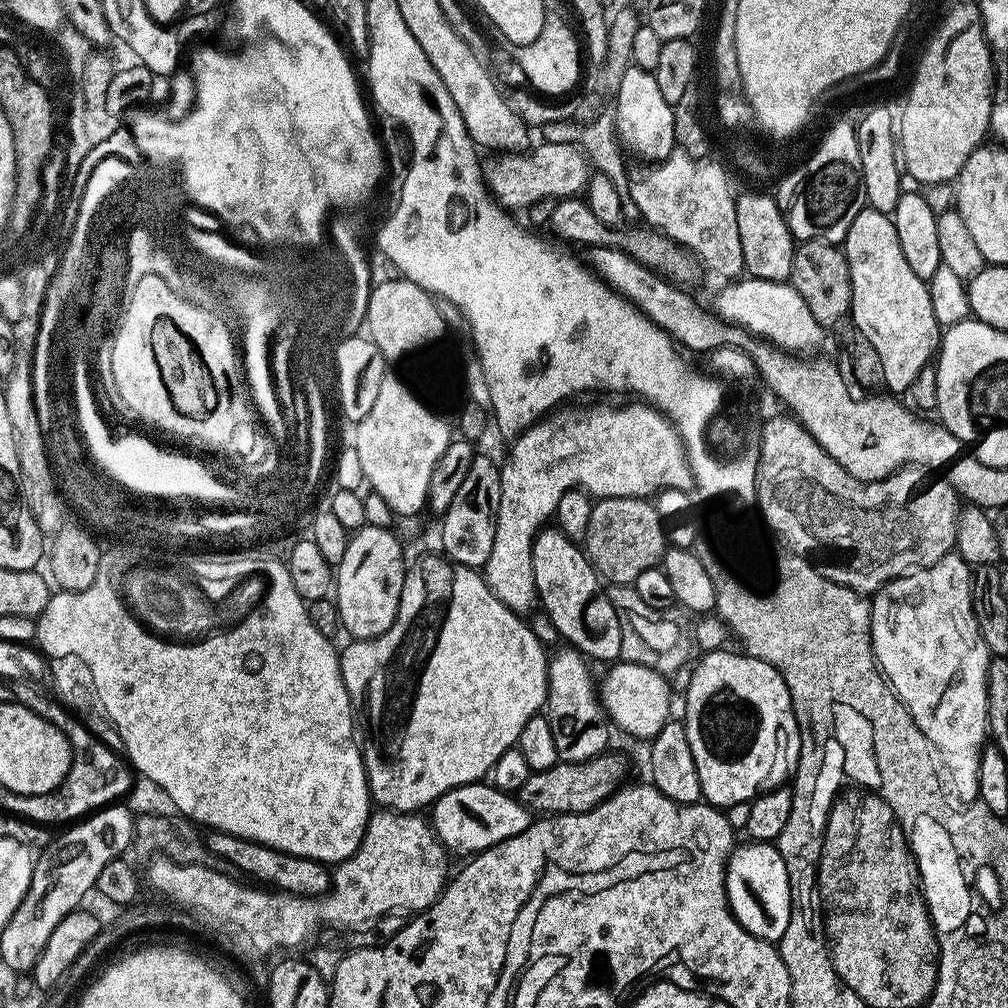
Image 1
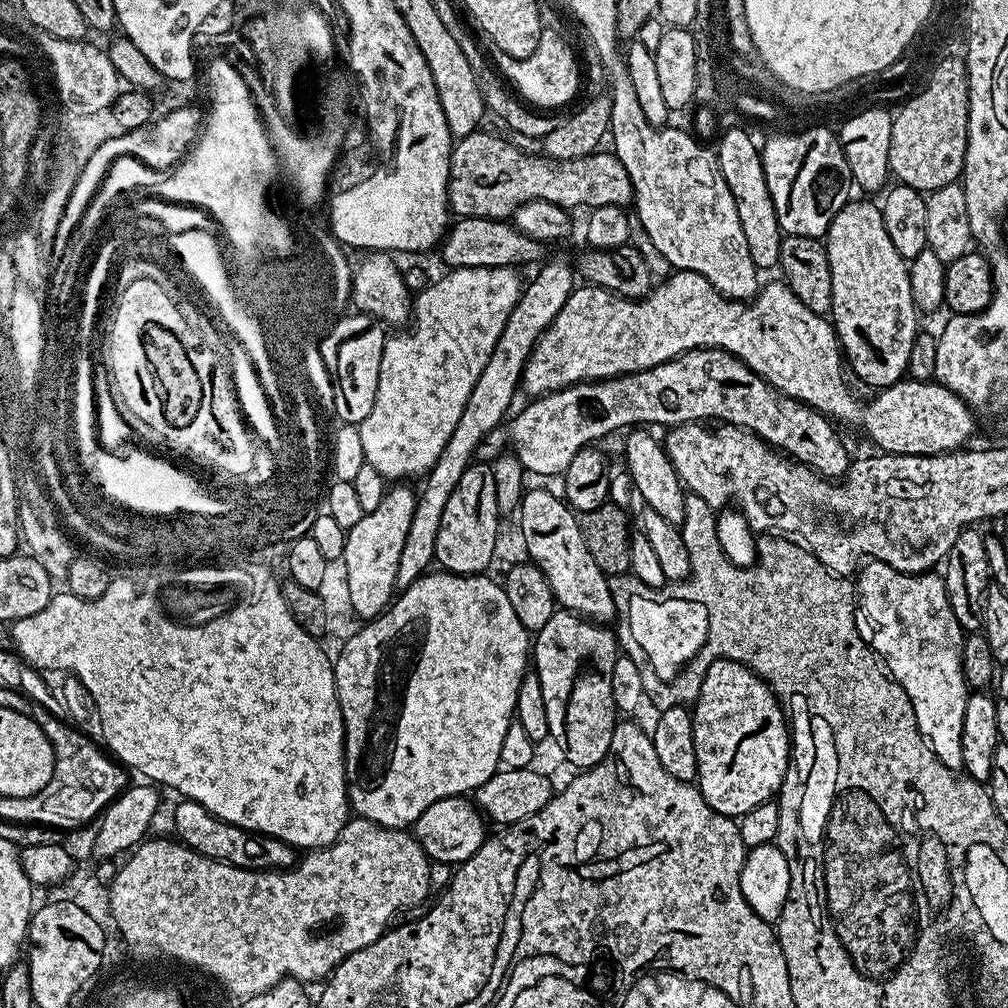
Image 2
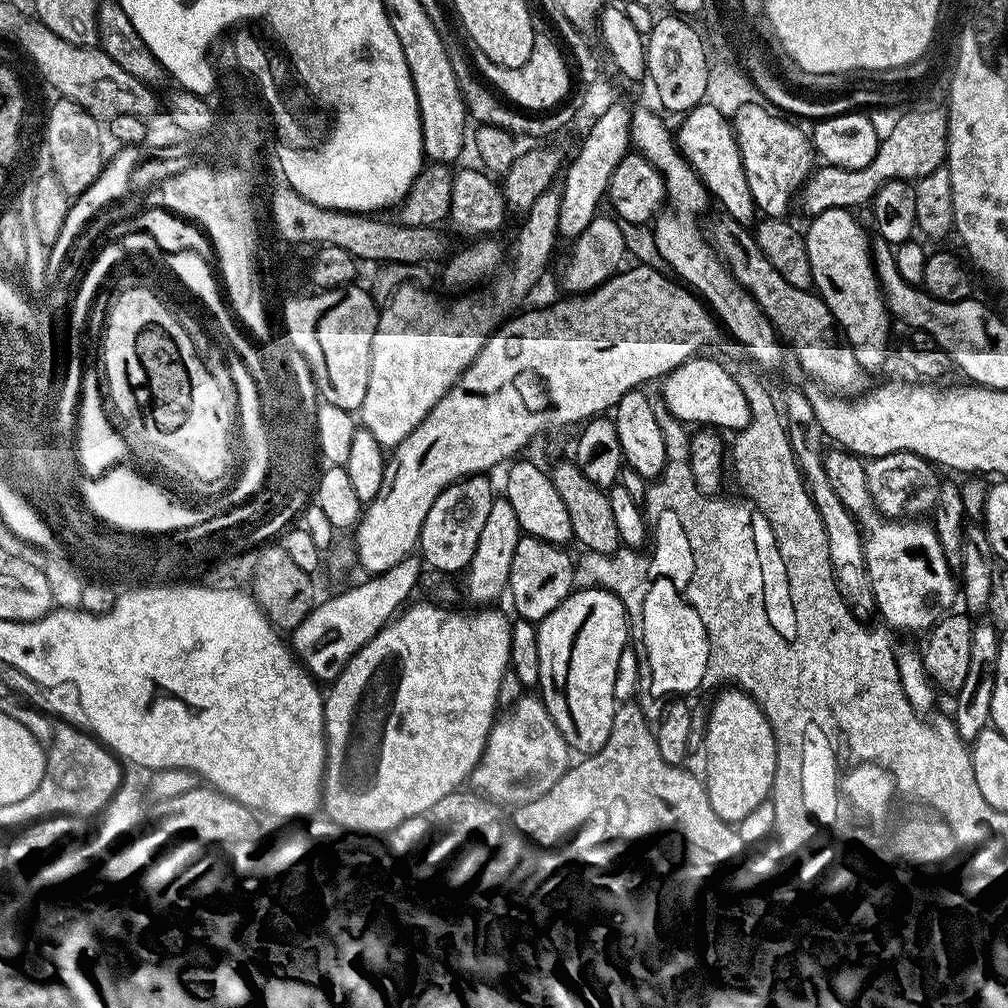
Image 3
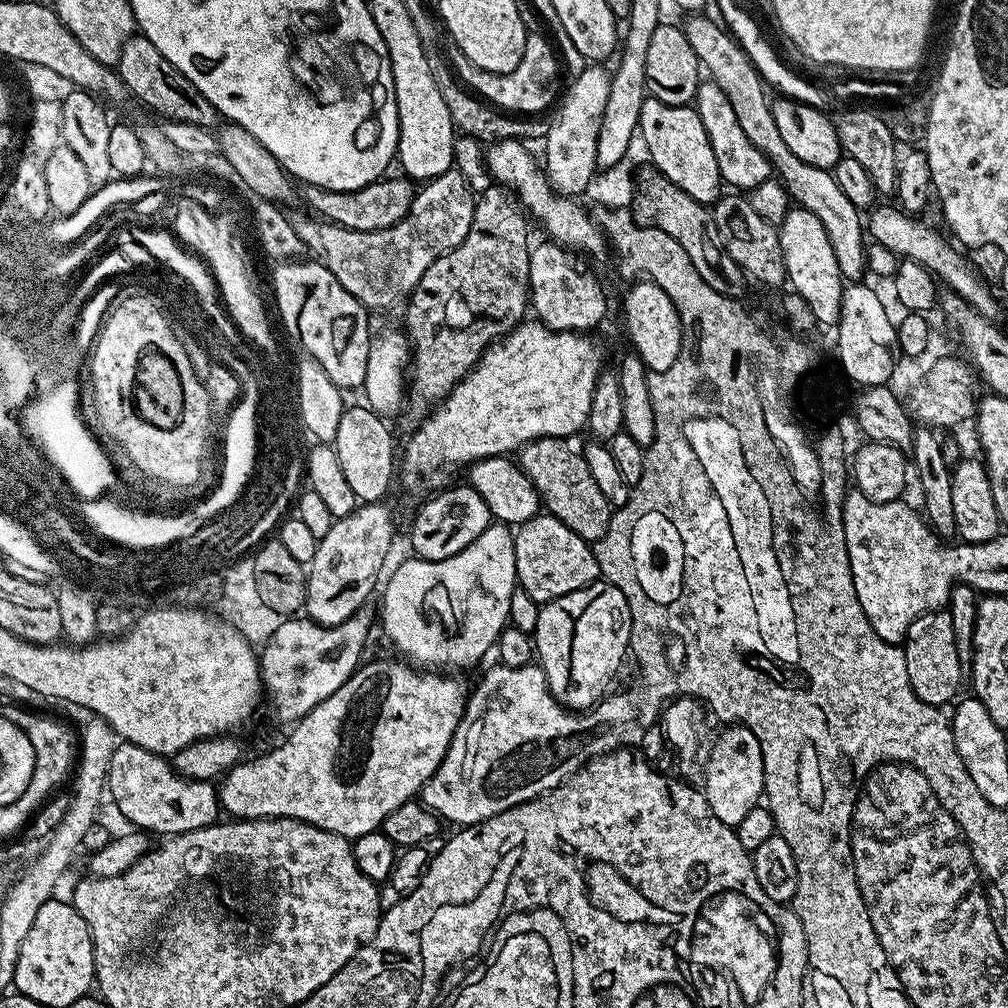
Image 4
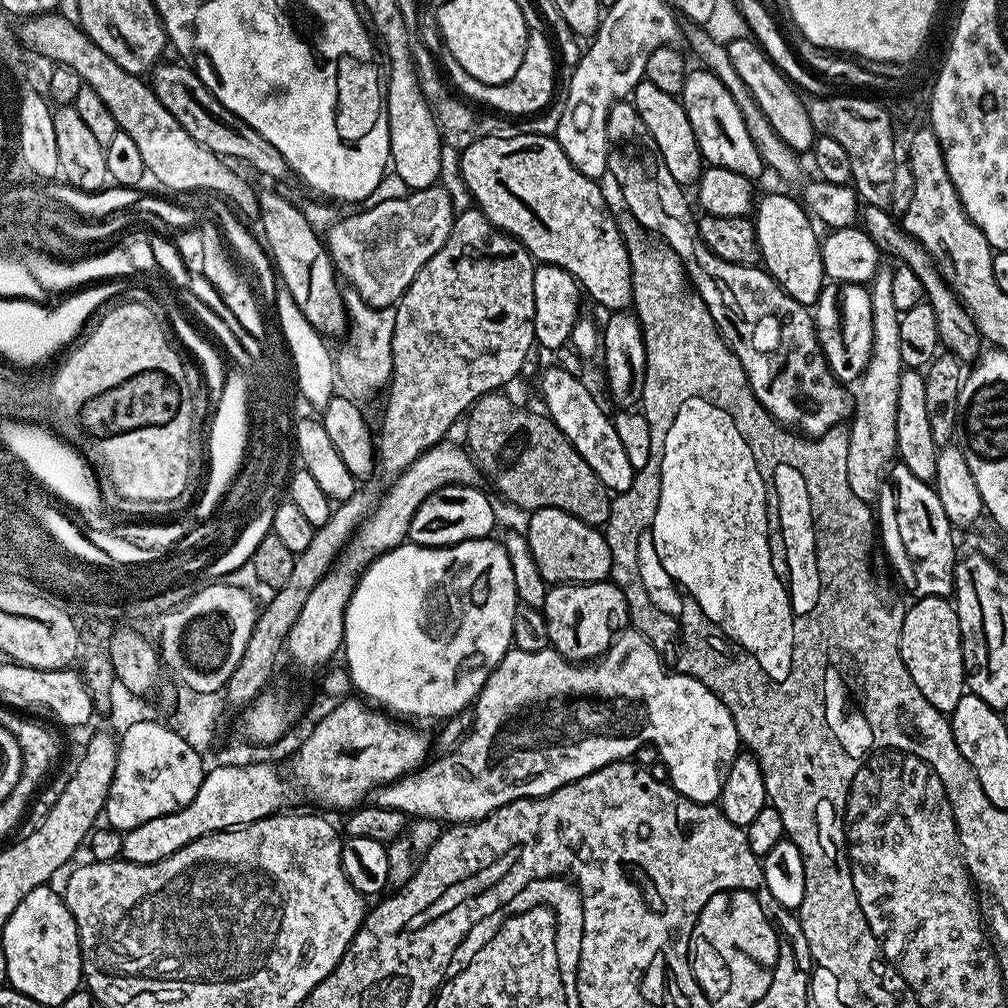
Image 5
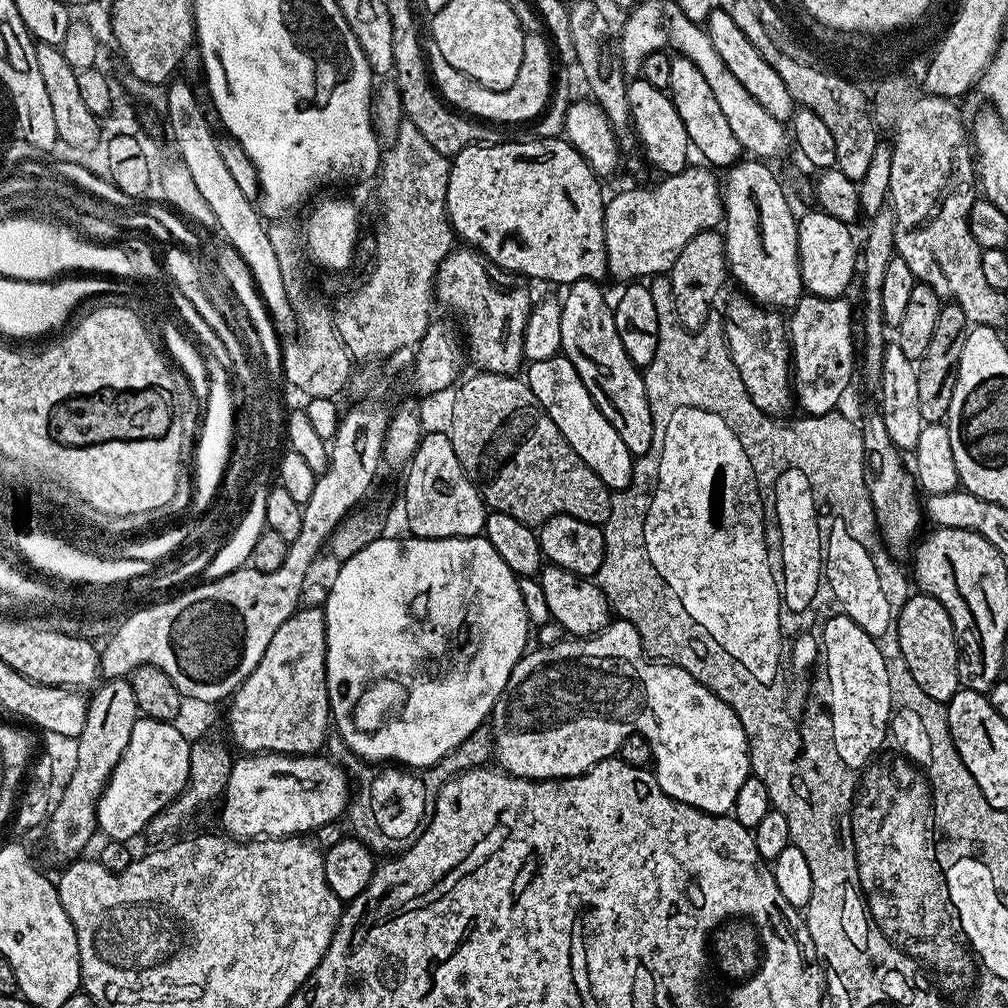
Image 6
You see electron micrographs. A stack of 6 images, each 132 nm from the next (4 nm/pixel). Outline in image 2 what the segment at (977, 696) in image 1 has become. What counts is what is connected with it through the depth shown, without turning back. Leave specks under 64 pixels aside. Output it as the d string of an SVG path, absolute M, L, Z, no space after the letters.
M868 560L855 577L856 622L860 637L872 648L882 661L889 676L899 688L906 690L914 706L920 733L942 763L953 770L963 769L962 717L966 715L966 702L970 689L964 677L962 654L966 633L960 628L947 598L943 579L936 574L913 574L899 572L881 560Z

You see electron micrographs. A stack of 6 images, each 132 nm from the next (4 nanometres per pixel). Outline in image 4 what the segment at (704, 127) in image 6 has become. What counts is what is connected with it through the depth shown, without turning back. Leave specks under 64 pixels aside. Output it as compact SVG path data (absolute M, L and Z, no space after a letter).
M701 83L696 91L694 107L702 118L702 126L706 126L706 138L710 138L710 146L714 146L714 158L718 158L720 178L727 187L729 184L732 190L740 190L736 188L751 190L770 179L774 172L771 162L764 156L762 150L746 138L746 133L738 124L738 117L734 114L729 99L716 84Z

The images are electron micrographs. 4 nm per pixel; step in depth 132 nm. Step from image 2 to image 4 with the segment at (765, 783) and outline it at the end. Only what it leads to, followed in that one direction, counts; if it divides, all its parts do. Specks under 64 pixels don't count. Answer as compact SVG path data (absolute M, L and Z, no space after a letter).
M728 726L723 730L725 732L712 744L702 791L716 817L723 824L735 826L761 803L764 796L763 754L758 738L754 738L749 728Z

